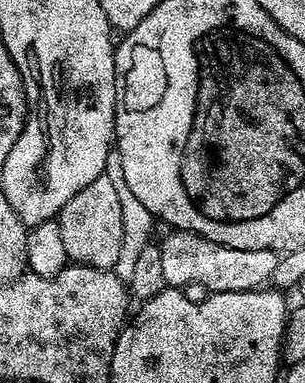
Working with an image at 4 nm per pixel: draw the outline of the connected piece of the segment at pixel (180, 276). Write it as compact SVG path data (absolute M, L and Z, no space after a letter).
M168 231L159 242L162 251L162 271L166 274L166 286L188 287L201 285L209 294L233 293L263 289L271 282L281 254L269 249L239 249L214 243L196 233Z

